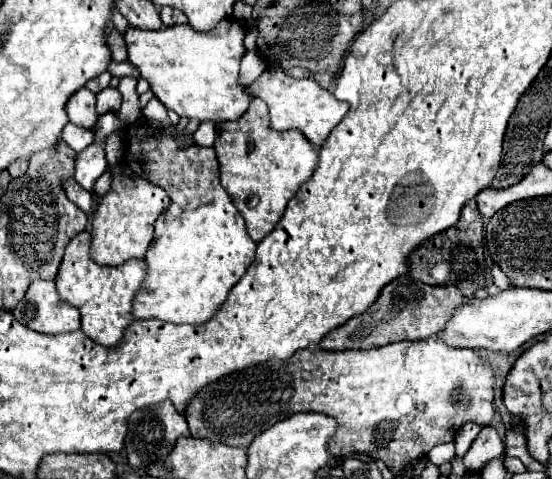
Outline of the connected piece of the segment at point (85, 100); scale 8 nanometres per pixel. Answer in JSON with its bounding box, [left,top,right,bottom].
[67,88,99,128]

